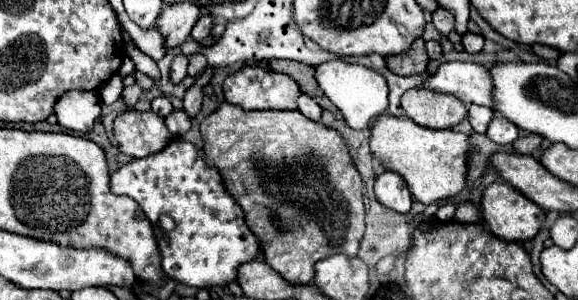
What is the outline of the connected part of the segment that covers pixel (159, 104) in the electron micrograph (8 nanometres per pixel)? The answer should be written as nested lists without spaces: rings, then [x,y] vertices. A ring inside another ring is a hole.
[[[157,97],[157,99],[153,99],[153,101],[151,101],[151,107],[153,107],[153,111],[155,111],[157,115],[161,115],[161,117],[167,117],[167,115],[173,111],[173,105],[171,105],[171,101],[169,101],[167,97]]]

